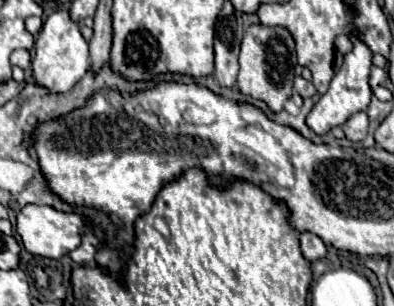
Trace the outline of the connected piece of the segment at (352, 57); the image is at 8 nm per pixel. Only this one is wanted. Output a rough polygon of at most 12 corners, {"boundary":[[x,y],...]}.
{"boundary":[[359,30],[307,126],[329,134],[371,100],[371,50]]}

